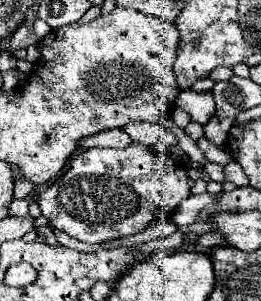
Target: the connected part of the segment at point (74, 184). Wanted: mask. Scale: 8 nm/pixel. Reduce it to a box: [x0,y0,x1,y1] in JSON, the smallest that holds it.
[38,143,188,243]

